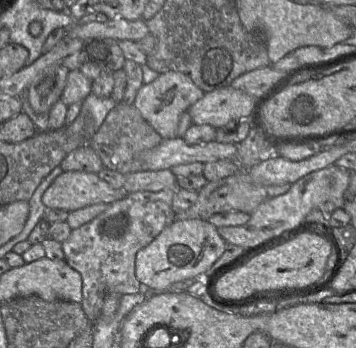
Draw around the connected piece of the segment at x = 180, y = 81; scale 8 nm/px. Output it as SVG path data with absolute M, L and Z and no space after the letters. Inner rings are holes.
M169 71L160 74L152 82L144 84L139 89L133 105L163 139L172 139L177 137L181 115L202 98L204 93L186 74Z

